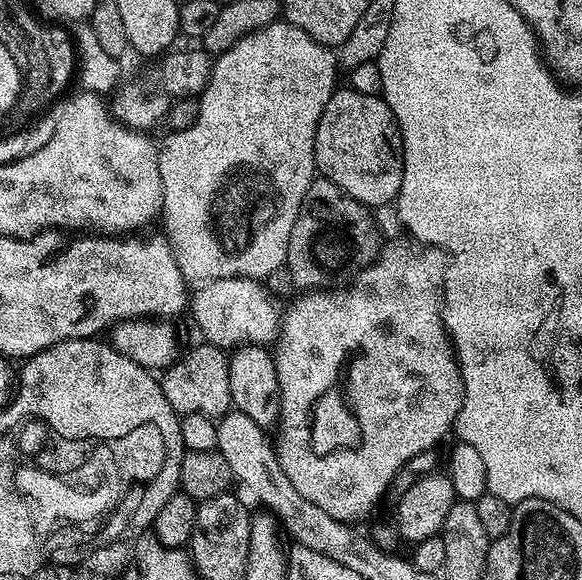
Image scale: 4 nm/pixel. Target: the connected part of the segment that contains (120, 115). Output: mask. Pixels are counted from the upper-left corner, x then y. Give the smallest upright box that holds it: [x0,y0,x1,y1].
[111,48,212,131]

